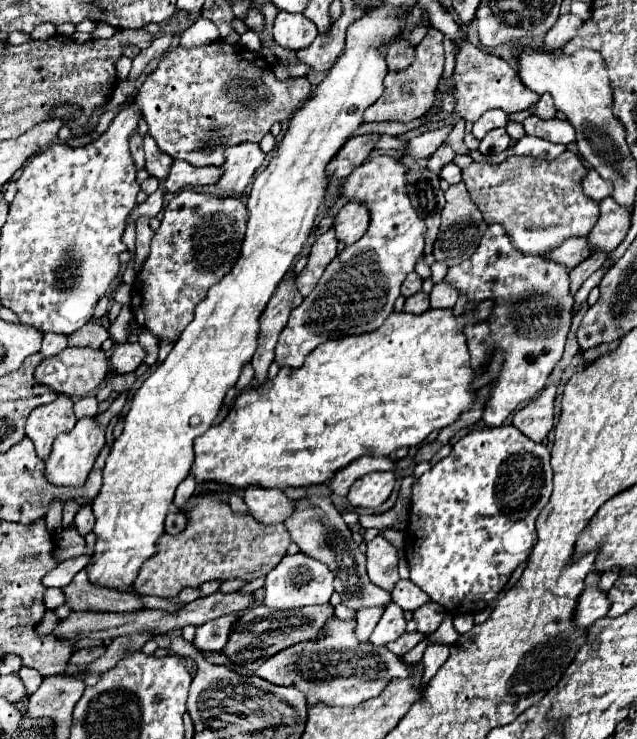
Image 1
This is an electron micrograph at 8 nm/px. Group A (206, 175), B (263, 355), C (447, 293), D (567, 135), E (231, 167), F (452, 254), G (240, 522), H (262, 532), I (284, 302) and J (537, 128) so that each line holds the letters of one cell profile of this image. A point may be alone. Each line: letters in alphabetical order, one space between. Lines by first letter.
A
B I
C
D J
E
F
G H

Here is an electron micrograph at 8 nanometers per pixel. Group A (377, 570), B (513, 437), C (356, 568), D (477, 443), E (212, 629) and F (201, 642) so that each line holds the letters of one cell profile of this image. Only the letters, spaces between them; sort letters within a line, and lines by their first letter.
A
B D
C
E F

